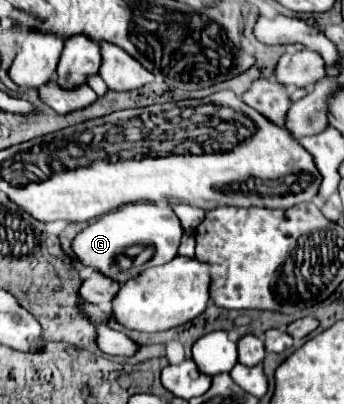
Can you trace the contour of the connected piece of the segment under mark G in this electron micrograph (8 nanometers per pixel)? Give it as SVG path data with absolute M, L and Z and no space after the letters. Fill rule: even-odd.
M130 203L130 205L124 205L124 207L116 209L116 211L110 211L110 213L102 215L98 221L90 223L82 233L76 235L76 239L72 241L72 249L74 249L74 255L86 267L98 269L106 277L124 283L124 281L132 279L134 273L140 273L146 267L162 265L162 263L168 263L170 259L174 259L174 255L178 255L182 233L184 233L182 223L176 217L172 205ZM134 245L150 245L150 247L154 247L154 255L144 265L136 265L136 267L130 265L126 271L122 271L118 259L120 259L122 251L126 251L126 249L130 249Z

